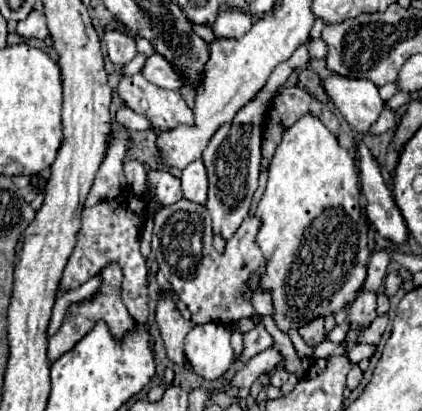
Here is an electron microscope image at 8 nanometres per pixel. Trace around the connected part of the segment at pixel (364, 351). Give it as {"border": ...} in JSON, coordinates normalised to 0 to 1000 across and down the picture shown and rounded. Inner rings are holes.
{"border":[[[848,837],[848,842],[839,842],[839,847],[825,856],[825,871],[834,871],[834,881],[848,886],[848,881],[863,876],[863,871],[877,876],[891,852],[896,852],[896,847],[891,847],[886,837]]]}

